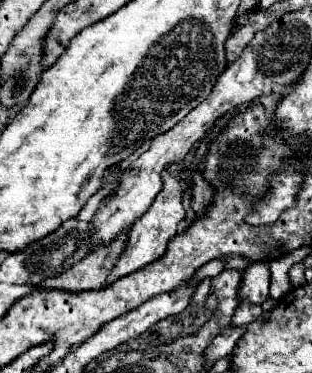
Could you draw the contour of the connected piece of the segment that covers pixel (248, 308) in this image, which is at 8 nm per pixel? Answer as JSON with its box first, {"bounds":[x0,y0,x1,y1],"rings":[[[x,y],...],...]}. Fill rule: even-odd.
{"bounds":[231,303,261,327],"rings":[[[241,303],[235,311],[235,315],[231,317],[231,327],[243,327],[245,323],[255,321],[261,315],[261,307],[259,305],[249,305],[249,303]]]}

